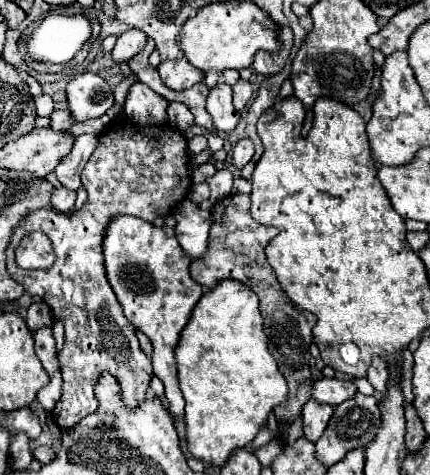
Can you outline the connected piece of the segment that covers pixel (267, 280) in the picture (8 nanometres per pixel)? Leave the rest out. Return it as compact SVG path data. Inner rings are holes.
M231 194L223 198L219 204L211 208L211 218L213 224L211 224L207 256L201 256L199 260L191 262L191 276L195 282L207 288L213 288L221 280L233 278L247 284L257 294L265 322L265 334L269 340L269 352L277 360L277 366L289 386L287 400L275 410L279 426L285 428L295 416L301 414L303 404L311 398L311 386L307 384L307 380L311 380L309 346L313 342L311 330L315 326L315 316L307 310L297 308L283 292L281 284L277 282L271 266L265 260L265 246L279 230L271 226L261 226L251 218L247 194Z

